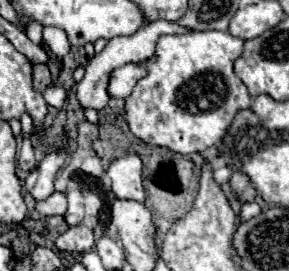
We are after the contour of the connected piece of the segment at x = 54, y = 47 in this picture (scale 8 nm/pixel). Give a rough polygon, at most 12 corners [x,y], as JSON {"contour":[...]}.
{"contour":[[44,28],[44,40],[56,56],[70,52],[62,28]]}

